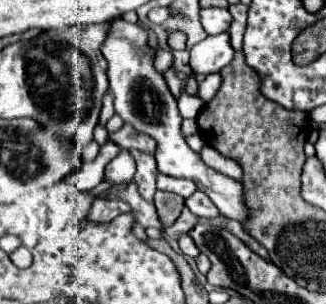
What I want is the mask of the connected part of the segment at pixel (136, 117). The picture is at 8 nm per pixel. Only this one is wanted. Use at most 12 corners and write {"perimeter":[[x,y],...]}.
{"perimeter":[[110,22],[102,54],[116,114],[156,140],[158,172],[194,180],[244,222],[242,184],[206,166],[146,54],[148,34]]}

